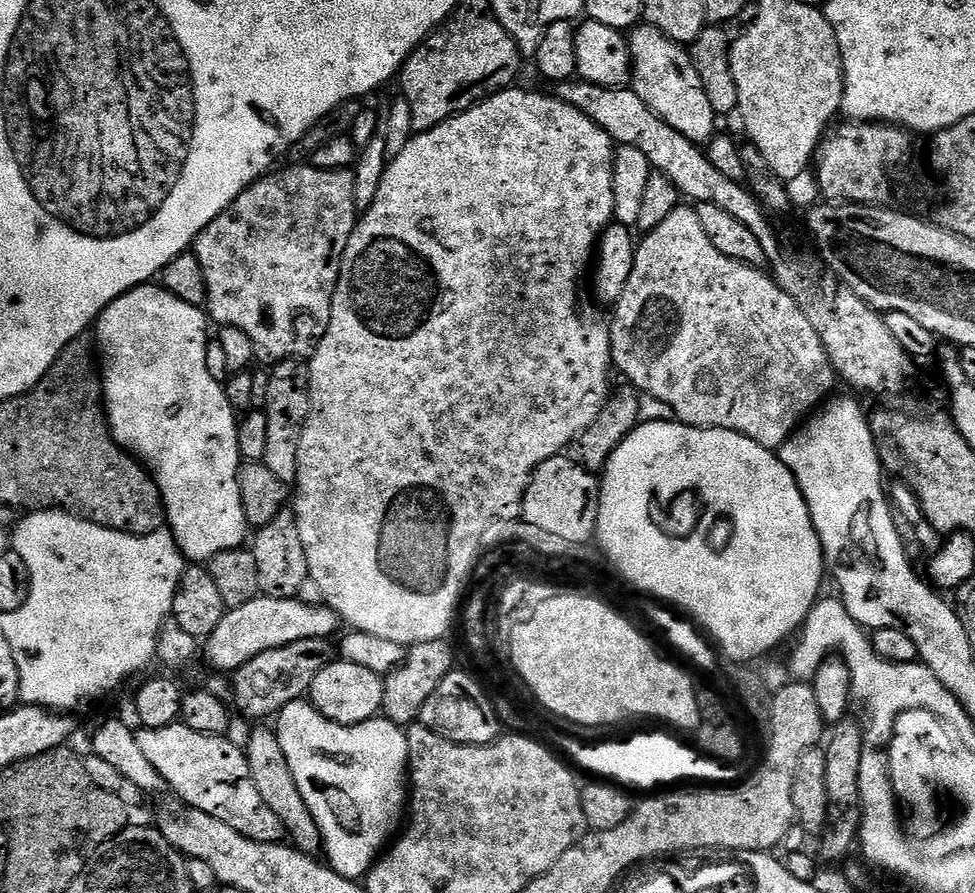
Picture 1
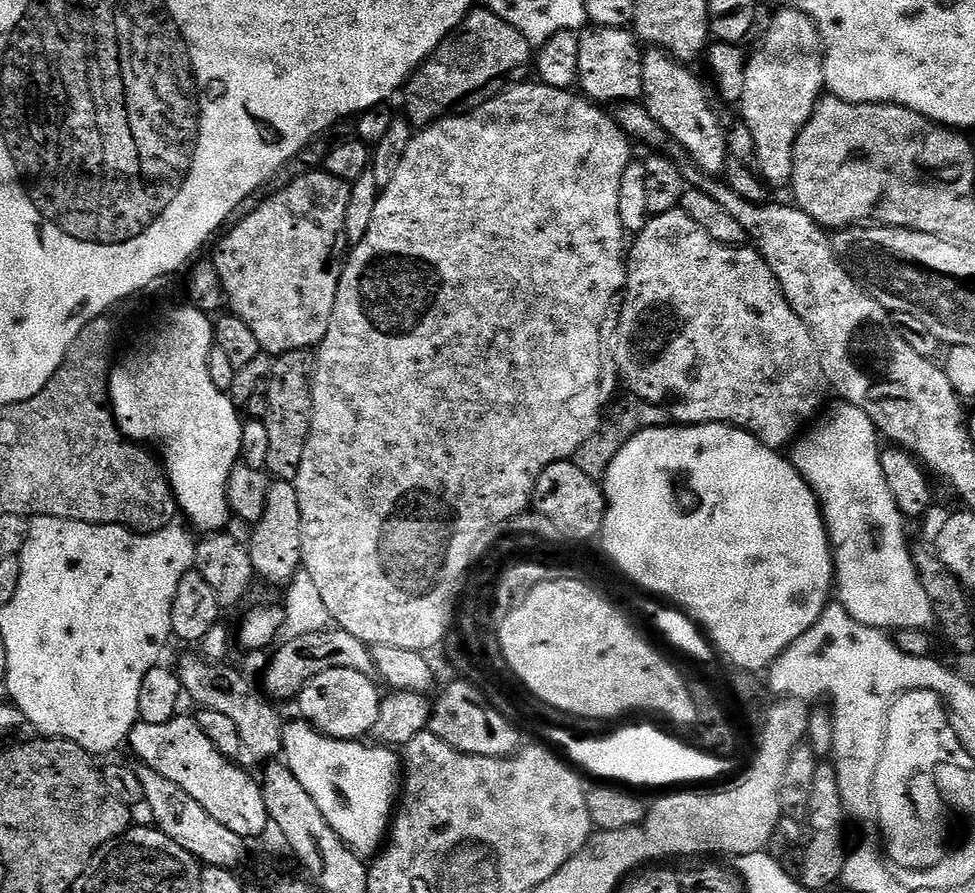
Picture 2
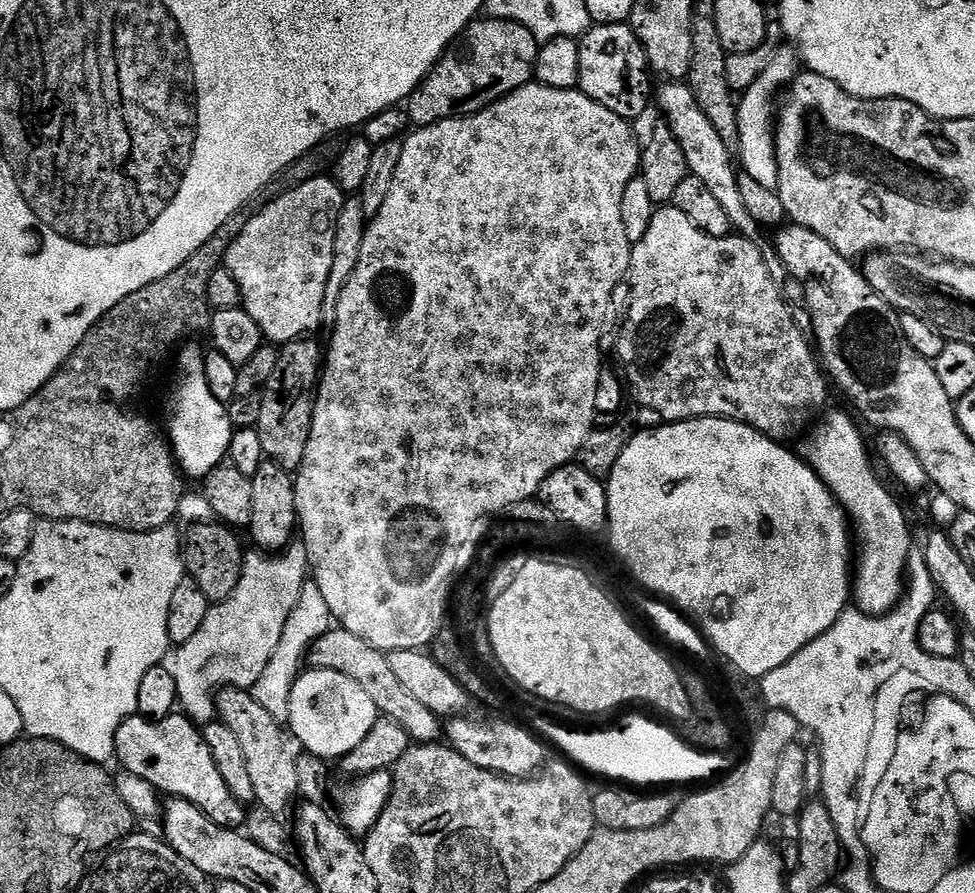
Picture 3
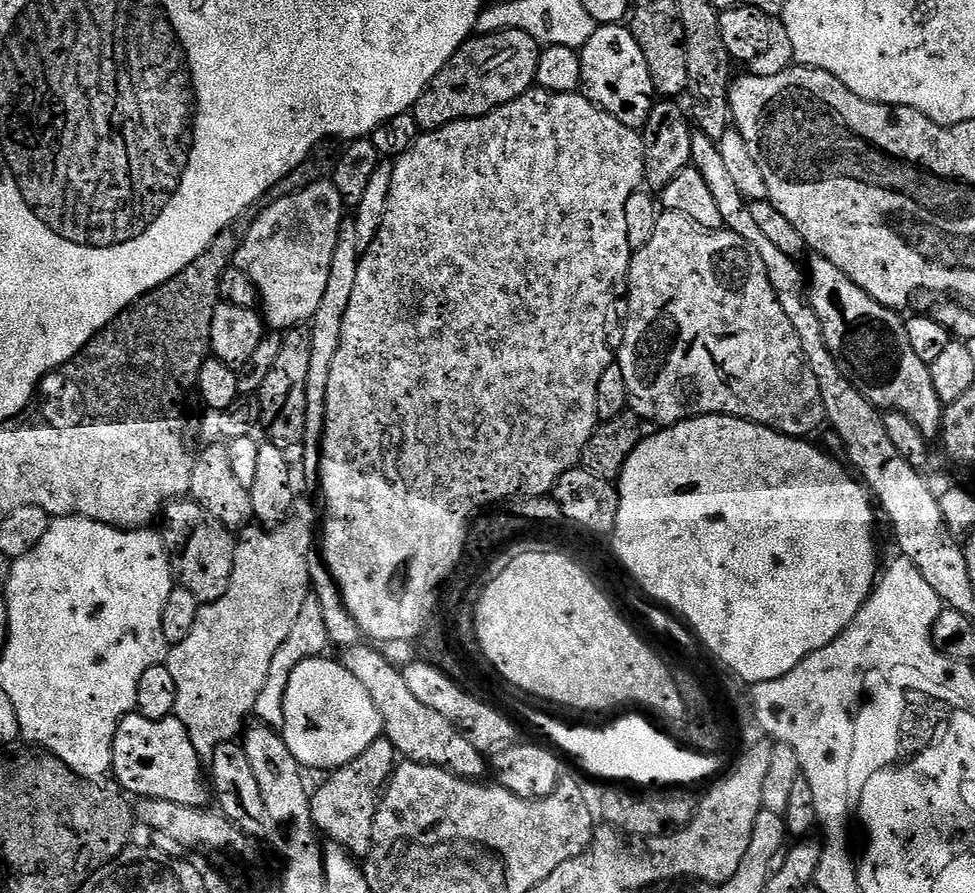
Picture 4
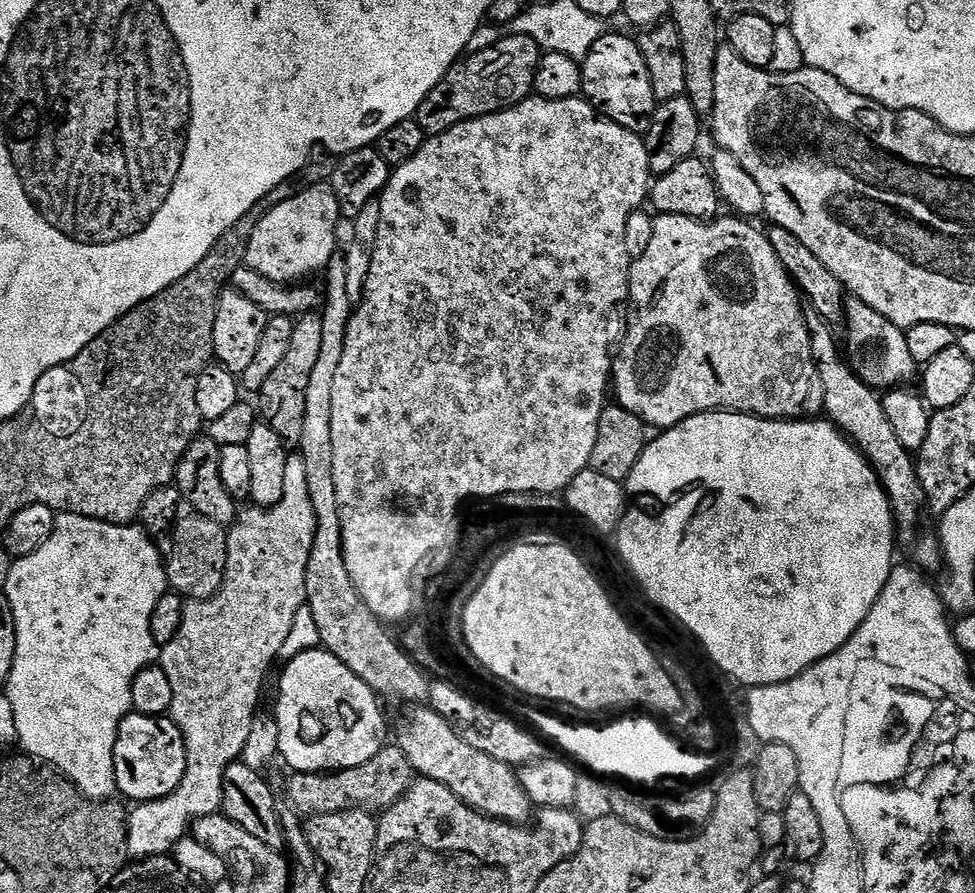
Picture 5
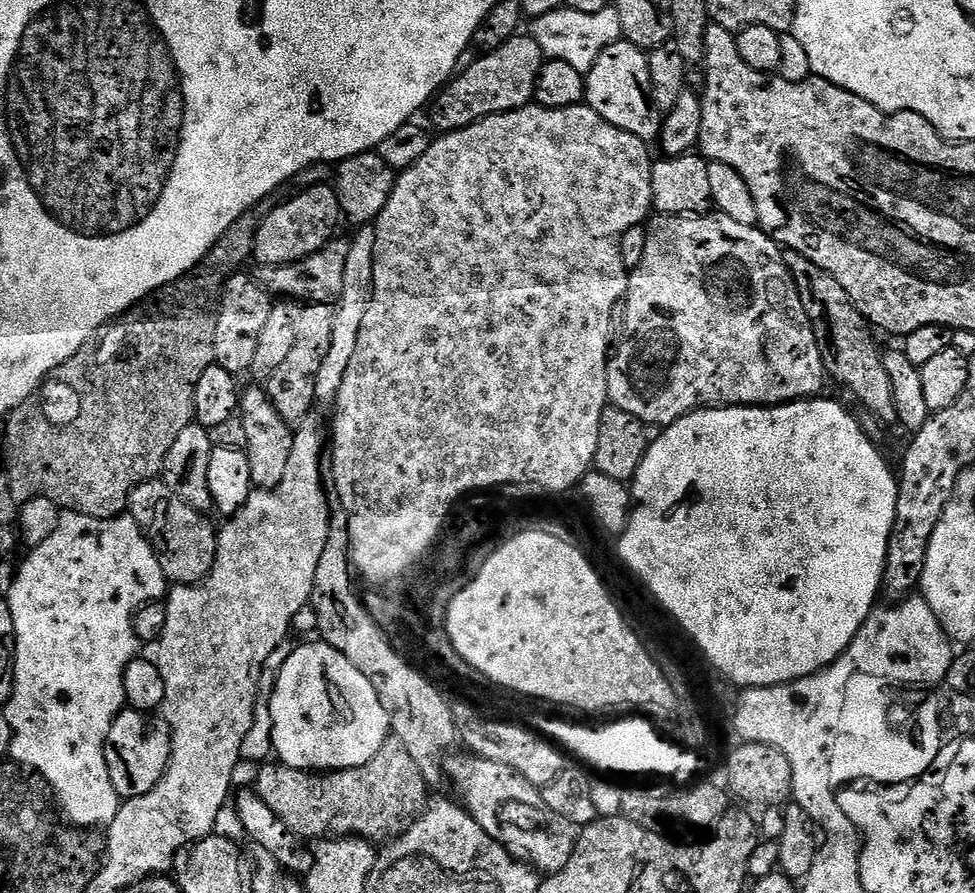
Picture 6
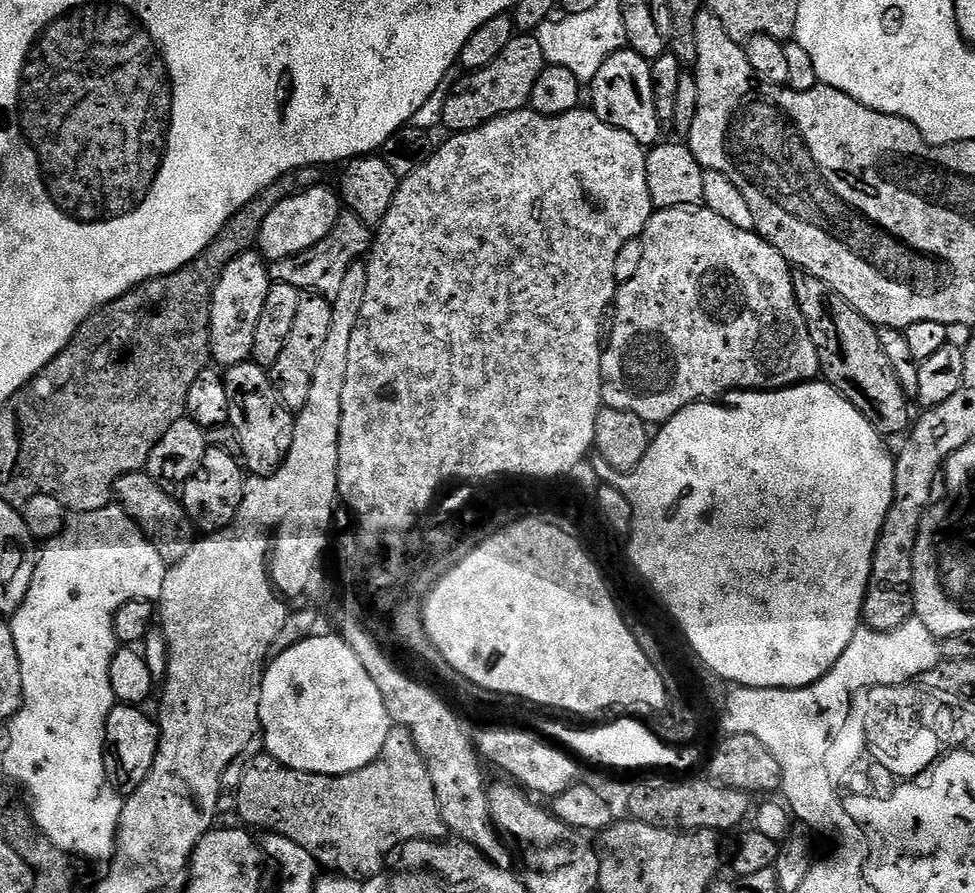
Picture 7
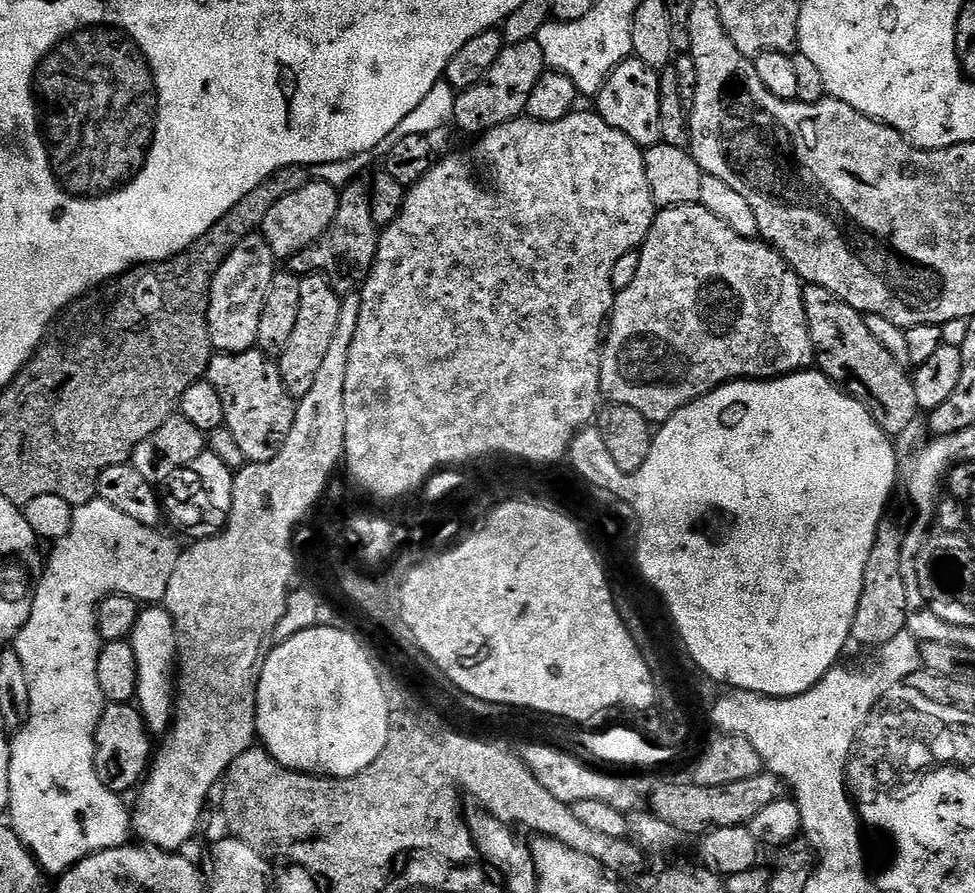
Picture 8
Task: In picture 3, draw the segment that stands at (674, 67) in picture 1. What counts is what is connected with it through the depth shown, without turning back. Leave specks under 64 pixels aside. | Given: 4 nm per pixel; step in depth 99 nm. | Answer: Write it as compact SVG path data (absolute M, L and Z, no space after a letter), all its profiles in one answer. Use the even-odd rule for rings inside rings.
M664 82L661 85L655 93L654 100L657 105L660 103L660 112L664 115L661 116L663 123L667 124L674 138L678 138L678 146L682 146L682 154L686 154L690 175L699 178L714 193L714 199L726 209L732 227L739 235L745 236L748 240L759 241L762 229L758 222L754 222L753 216L746 211L746 205L742 202L733 153L726 146L726 142L722 142L718 130L714 130L710 118L702 114L702 106L698 106L687 83Z

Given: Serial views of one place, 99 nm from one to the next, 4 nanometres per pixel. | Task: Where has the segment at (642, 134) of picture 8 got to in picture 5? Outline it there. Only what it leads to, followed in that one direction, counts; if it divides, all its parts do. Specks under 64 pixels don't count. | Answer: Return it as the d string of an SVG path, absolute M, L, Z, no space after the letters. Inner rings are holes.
M609 31L590 46L590 54L584 57L580 69L583 99L593 104L606 118L618 122L618 126L626 126L626 130L641 134L650 130L658 101L650 82L650 70L646 70L640 45L635 39Z

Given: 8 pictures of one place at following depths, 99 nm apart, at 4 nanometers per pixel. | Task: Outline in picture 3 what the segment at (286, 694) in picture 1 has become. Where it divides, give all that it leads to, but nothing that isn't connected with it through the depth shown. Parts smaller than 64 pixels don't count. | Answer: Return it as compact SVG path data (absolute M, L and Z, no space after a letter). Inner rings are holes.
M332 626L328 632L322 634L317 641L309 646L306 664L309 669L334 670L338 674L346 674L350 678L354 678L354 682L358 682L358 686L362 686L362 690L366 690L366 694L370 694L370 702L374 702L377 713L381 717L398 722L398 726L406 729L413 741L436 742L441 739L441 717L436 716L430 710L426 710L426 706L422 706L422 702L418 702L418 698L414 698L414 694L410 694L404 689L402 682L398 682L394 670L390 670L390 662L385 653L379 652L374 646L370 646L370 642L362 642L362 638L358 638L355 634L350 634L350 630Z

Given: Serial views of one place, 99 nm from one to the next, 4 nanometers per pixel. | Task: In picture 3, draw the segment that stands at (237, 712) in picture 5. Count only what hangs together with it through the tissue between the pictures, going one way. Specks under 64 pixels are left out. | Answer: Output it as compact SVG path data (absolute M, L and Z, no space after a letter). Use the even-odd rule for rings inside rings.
M293 542L283 552L275 554L252 550L244 557L242 574L238 578L238 586L230 590L225 600L215 601L206 614L206 622L190 642L179 645L170 660L170 667L174 674L174 682L178 686L178 704L183 715L193 724L203 726L213 723L217 719L216 696L221 688L252 689L262 672L269 665L274 650L281 641L282 632L286 627L286 620L293 613L298 604L299 595L305 581L309 579L308 555L306 546L302 542Z

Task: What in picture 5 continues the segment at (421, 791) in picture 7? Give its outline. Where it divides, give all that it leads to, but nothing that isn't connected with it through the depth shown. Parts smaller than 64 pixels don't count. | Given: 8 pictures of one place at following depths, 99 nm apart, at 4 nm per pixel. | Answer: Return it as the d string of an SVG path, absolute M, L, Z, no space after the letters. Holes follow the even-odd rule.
M399 746L381 748L370 762L362 762L357 768L342 768L339 772L298 772L289 775L288 800L297 813L305 817L321 816L326 812L346 812L349 808L383 810L388 808L413 782L412 763Z

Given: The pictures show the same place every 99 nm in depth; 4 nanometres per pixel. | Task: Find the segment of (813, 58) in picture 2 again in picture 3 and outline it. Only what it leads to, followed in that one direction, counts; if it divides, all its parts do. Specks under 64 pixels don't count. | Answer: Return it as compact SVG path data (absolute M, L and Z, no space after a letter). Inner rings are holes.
M777 47L773 51L766 70L762 70L762 78L758 78L758 82L754 82L754 86L750 86L742 93L736 109L738 114L738 134L740 135L740 146L738 149L739 167L746 174L750 174L750 178L756 179L761 186L766 186L766 190L776 190L778 186L774 105L777 103L781 93L796 79L802 68L802 61L795 47L784 47ZM776 95L778 95L777 100ZM772 103L774 103L773 108Z

